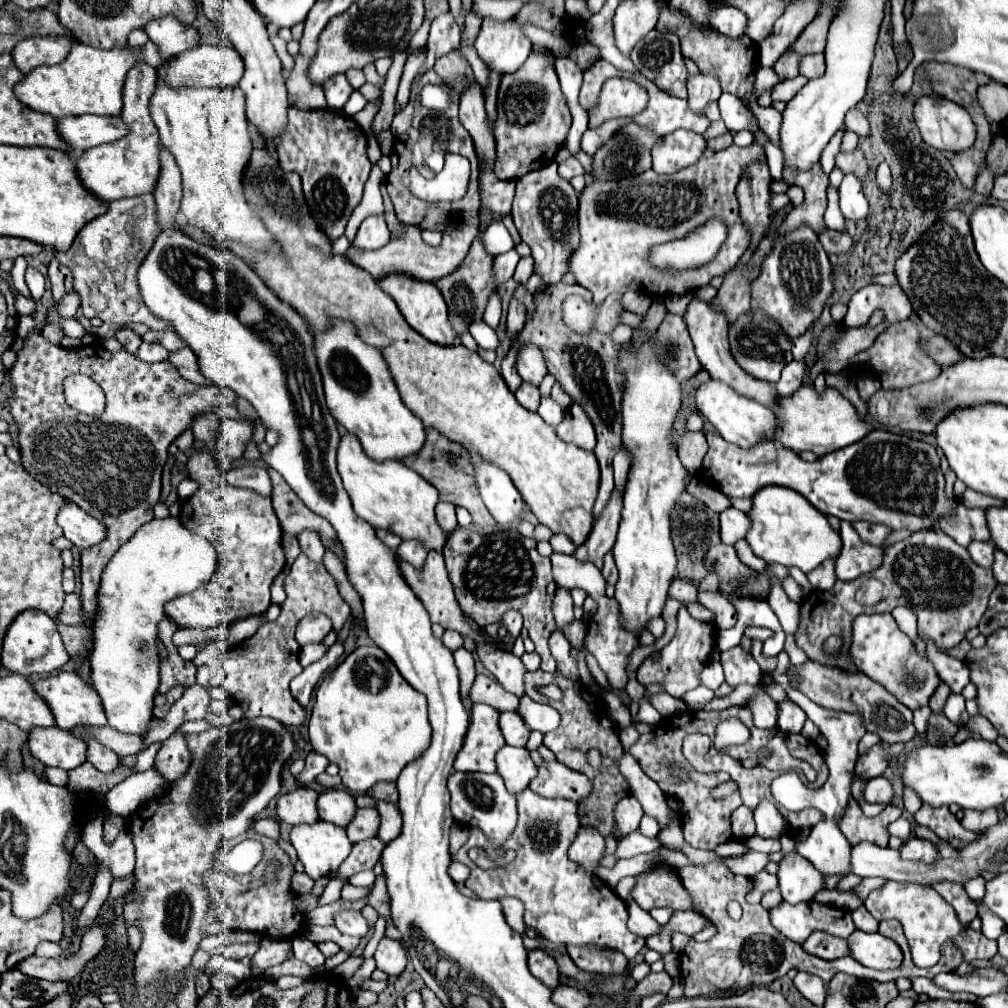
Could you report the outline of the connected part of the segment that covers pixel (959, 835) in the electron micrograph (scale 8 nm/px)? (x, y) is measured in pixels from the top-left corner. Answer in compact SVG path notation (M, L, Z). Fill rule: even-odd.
M924 803L914 813L914 821L918 825L932 829L938 837L942 837L944 841L950 841L954 847L960 847L960 843L968 843L978 837L976 833L964 829L960 821L950 813L948 807L928 807L928 803Z

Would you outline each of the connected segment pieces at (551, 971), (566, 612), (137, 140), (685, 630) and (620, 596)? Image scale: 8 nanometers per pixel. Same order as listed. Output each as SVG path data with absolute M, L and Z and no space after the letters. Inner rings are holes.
M542 949L530 951L530 955L528 955L528 967L530 967L532 975L536 979L540 979L546 987L556 989L560 985L560 973L558 973L556 961L550 955L546 955Z
M558 587L556 589L556 597L554 597L554 603L552 603L552 611L554 611L554 617L556 617L556 625L562 631L574 619L570 589L564 589L564 587Z
M136 65L128 73L128 81L124 87L122 119L130 127L130 133L114 143L98 145L84 151L82 157L76 161L78 175L84 187L106 203L122 197L146 195L156 189L156 179L160 175L160 139L148 109L148 101L154 93L154 83L156 83L156 69L146 65Z
M686 609L678 611L678 627L674 633L672 643L668 643L662 651L660 651L660 661L650 661L646 659L638 671L638 683L642 685L650 685L650 683L660 683L664 685L666 693L670 693L672 697L682 697L686 691L698 687L698 673L702 671L702 667L708 665L708 657L712 647L716 645L716 629L712 623L704 623L694 619Z
M654 335L648 337L644 345L640 347L640 353L634 355L634 345L630 343L630 349L620 353L620 365L618 365L618 371L624 373L628 379L624 401L622 401L622 423L624 423L622 441L632 455L632 463L630 463L628 483L624 491L622 523L620 523L616 545L612 549L616 567L618 567L618 583L616 583L614 599L618 601L618 607L620 607L622 627L628 633L636 635L636 639L640 639L650 619L662 615L664 601L668 599L668 587L676 575L676 555L674 555L672 539L670 539L670 511L674 509L676 499L682 495L682 491L688 487L688 481L690 481L690 473L682 467L678 453L670 441L670 429L682 405L680 381L672 375L670 369L666 369L666 365L662 365L654 357L652 345L654 345Z

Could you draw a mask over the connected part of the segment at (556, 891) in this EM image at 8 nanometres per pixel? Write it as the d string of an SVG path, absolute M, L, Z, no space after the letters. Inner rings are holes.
M524 789L518 795L518 813L518 825L508 839L508 849L514 849L518 855L504 869L484 871L470 863L468 849L486 845L486 837L478 833L478 829L470 829L470 839L456 853L456 861L470 867L470 877L464 885L480 899L520 899L526 905L526 927L532 927L540 937L554 945L596 945L616 949L628 959L634 959L644 947L644 937L634 935L626 927L626 903L604 881L580 871L580 867L568 859L568 847L580 827L576 803L566 799L544 799L530 789Z

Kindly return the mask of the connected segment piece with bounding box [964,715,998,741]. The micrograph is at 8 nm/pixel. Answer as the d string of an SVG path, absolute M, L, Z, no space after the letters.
M976 715L976 719L970 719L966 725L964 725L970 733L978 733L982 739L986 739L986 741L996 741L996 737L998 737L998 733L996 733L996 729L992 727L992 723L986 719L986 717L982 717L982 715Z

